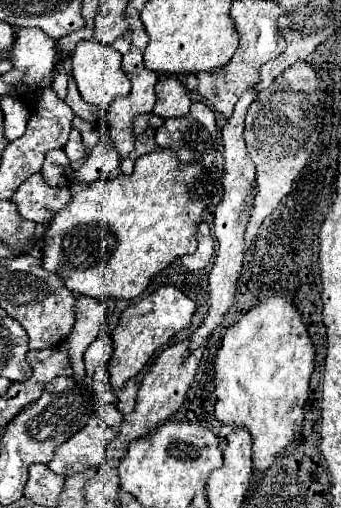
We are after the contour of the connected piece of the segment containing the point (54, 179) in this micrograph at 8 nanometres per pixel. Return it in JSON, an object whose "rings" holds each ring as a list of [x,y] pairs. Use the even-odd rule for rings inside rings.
{"rings":[[[51,150],[45,154],[45,162],[43,162],[43,170],[41,170],[45,182],[49,186],[77,186],[79,178],[77,172],[69,166],[69,158],[65,156],[63,150]]]}

